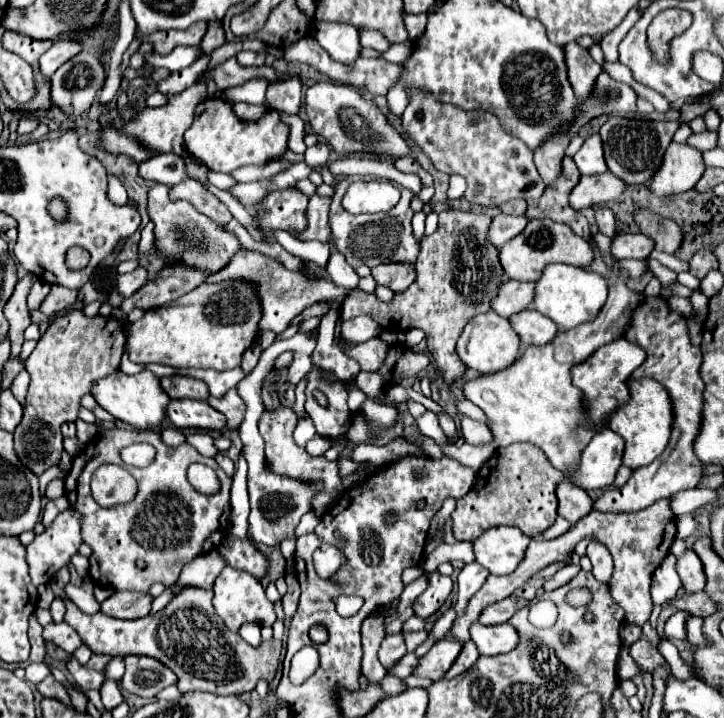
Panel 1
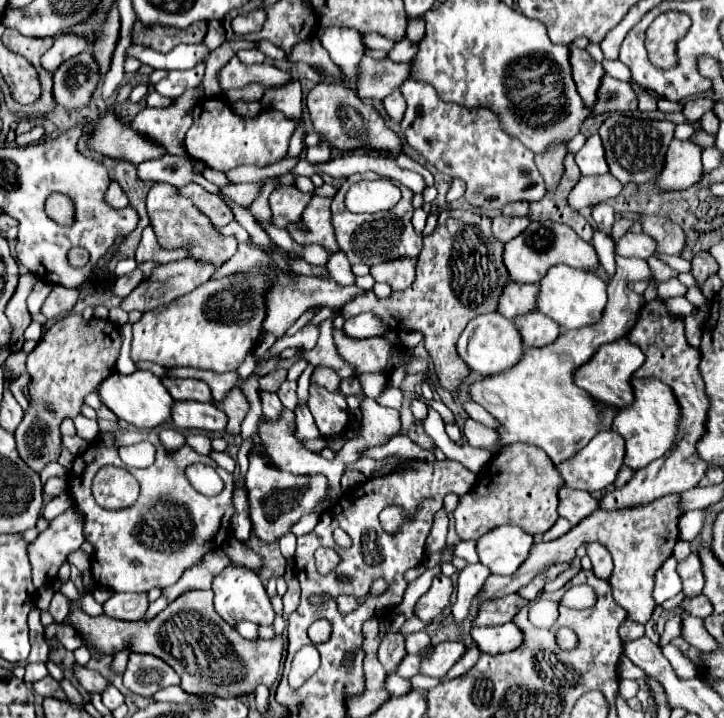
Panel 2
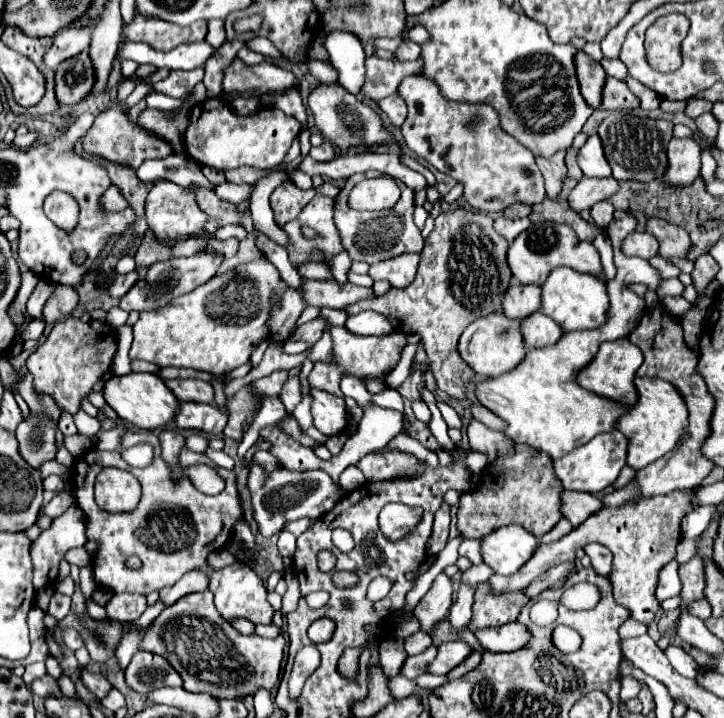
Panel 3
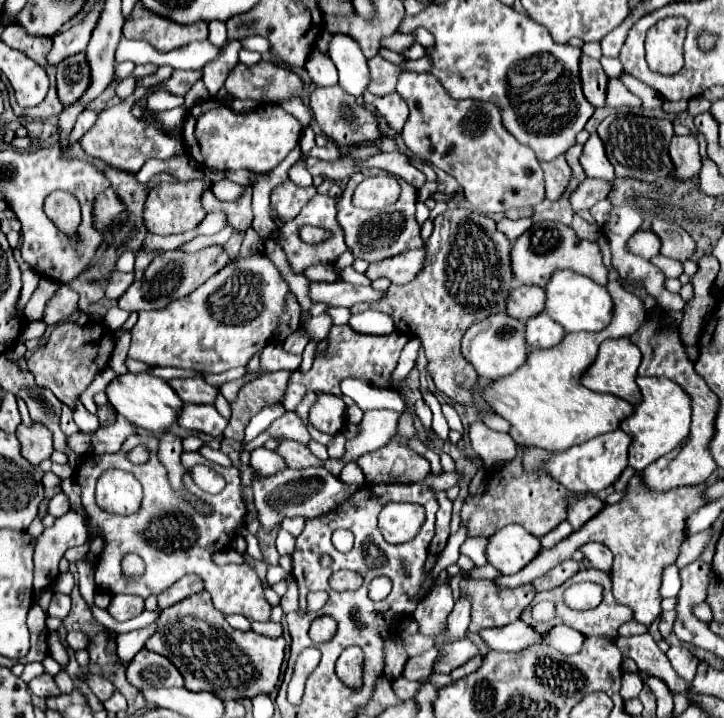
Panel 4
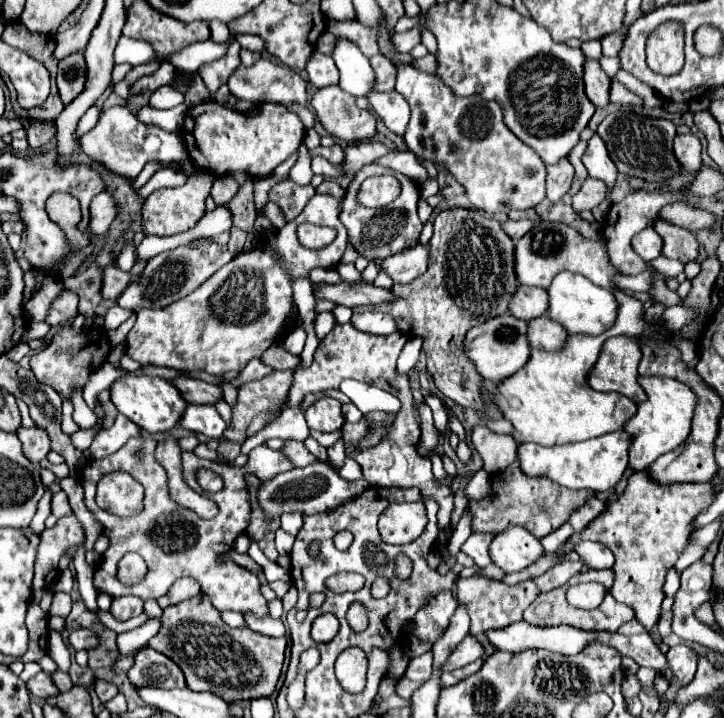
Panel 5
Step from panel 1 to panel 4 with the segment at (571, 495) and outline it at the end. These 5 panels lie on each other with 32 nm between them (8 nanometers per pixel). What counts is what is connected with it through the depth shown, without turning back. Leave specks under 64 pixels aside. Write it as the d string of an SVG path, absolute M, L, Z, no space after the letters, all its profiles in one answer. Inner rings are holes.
M584 494L584 496L580 496L568 504L568 508L566 508L568 518L566 520L574 526L574 530L578 530L586 520L596 516L602 508L604 508L602 500L594 498L592 494Z

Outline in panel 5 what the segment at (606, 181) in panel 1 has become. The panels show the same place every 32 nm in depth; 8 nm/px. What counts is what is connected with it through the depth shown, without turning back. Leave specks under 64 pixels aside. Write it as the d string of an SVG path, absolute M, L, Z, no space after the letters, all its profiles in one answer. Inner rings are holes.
M588 178L582 188L578 190L576 196L572 196L572 208L576 212L582 212L582 210L592 210L594 206L598 206L604 198L606 198L606 184L600 182L600 180L594 180L594 178Z

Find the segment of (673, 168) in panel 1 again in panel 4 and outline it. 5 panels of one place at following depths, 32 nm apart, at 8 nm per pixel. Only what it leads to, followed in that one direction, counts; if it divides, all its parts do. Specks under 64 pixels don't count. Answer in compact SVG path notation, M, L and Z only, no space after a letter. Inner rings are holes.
M674 136L670 142L670 158L674 164L672 178L686 182L700 174L700 152L694 136Z

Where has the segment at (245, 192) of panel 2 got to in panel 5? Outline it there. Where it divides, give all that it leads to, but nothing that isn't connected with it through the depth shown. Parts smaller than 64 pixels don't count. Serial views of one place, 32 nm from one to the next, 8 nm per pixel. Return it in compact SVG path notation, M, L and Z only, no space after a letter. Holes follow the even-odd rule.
M230 176L218 178L218 180L214 180L214 186L212 186L212 192L210 194L212 194L214 202L218 202L218 204L230 202L238 194L238 184Z

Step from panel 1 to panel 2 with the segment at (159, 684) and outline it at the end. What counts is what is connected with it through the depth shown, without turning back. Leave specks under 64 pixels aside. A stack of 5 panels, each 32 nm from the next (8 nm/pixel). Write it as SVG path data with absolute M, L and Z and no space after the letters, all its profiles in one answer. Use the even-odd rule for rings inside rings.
M130 654L124 672L124 686L140 696L152 698L158 690L178 684L180 678L160 658L148 654Z

